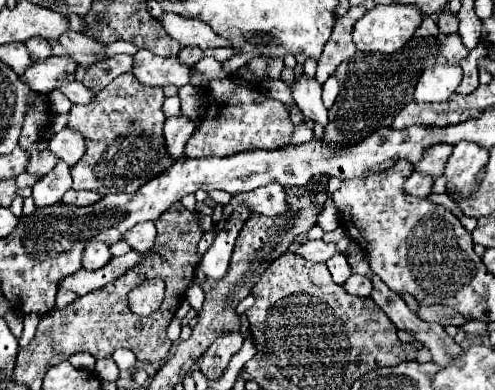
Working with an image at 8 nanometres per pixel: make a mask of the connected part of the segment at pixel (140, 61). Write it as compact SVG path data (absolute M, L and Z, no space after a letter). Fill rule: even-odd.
M150 50L134 54L134 76L144 86L184 86L190 84L192 68L178 62L178 58L162 58Z

